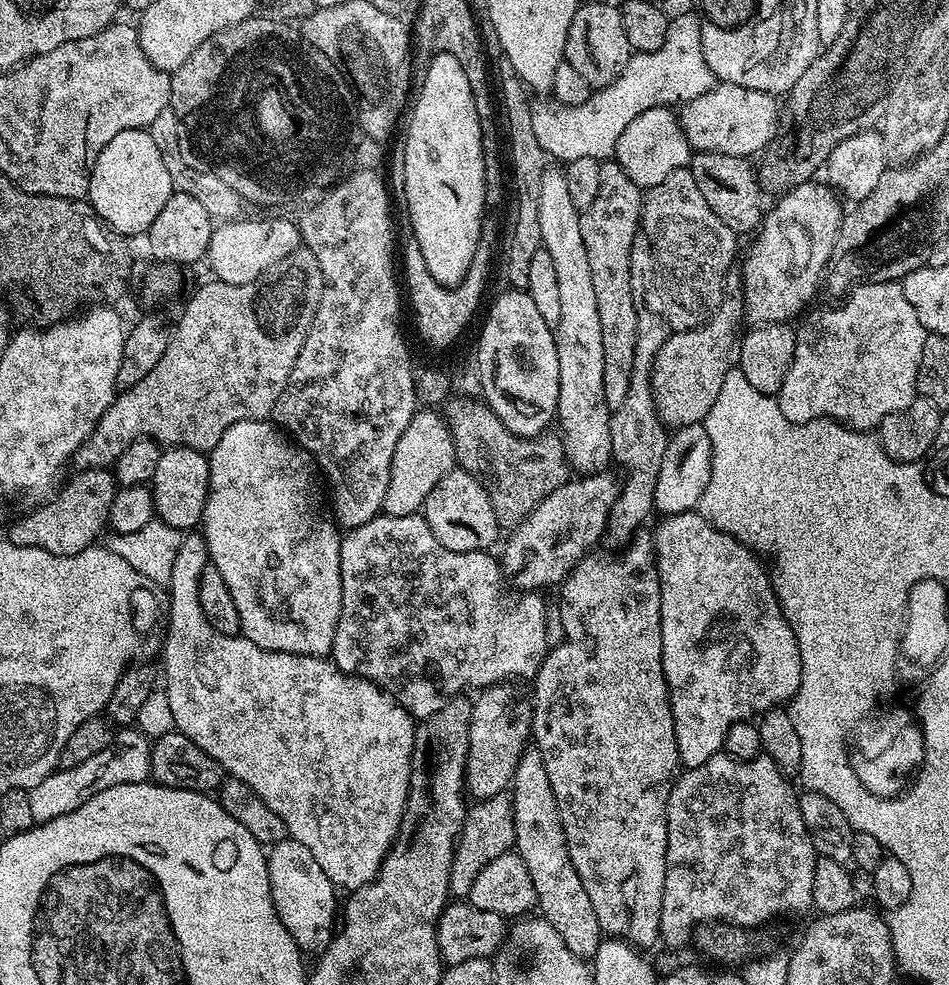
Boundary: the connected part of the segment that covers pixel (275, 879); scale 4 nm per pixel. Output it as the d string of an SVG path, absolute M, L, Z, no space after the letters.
M286 838L282 842L271 845L266 855L270 894L282 926L286 926L290 938L294 938L301 953L323 952L338 928L337 889L330 882L330 878L326 878L322 866L318 866L314 854L310 854L310 850L302 846L302 842Z

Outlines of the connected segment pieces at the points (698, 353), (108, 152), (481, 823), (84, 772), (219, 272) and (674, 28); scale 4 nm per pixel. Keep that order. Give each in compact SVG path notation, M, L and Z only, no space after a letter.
M728 294L714 315L702 326L685 332L672 332L666 342L662 342L662 350L658 350L658 358L654 358L652 367L652 397L660 421L669 429L701 423L710 414L710 406L718 402L722 378L726 378L730 367L728 355L731 352L733 355L743 320L743 295Z
M143 128L122 130L102 146L102 154L98 154L98 162L94 162L94 170L90 174L90 190L86 197L97 216L125 238L133 238L139 234L147 233L148 227L158 218L162 206L172 197L174 189L170 182L170 173L166 170L166 162L162 162L162 154L154 143L151 131Z
M508 792L494 794L494 798L477 800L471 805L464 819L460 837L456 840L454 862L450 866L450 893L453 897L467 897L474 878L482 870L482 866L490 866L494 858L513 851L514 818L512 817L512 797Z
M132 730L125 740L117 739L106 750L94 754L94 758L86 758L79 766L60 768L51 772L42 782L27 789L30 798L30 814L36 824L45 824L62 814L70 814L70 810L78 810L94 794L102 790L110 790L110 786L123 784L143 784L152 775L150 766L152 745L149 737L139 730Z
M280 216L273 220L248 219L220 222L213 227L206 260L212 263L211 275L215 279L231 284L254 282L273 271L277 264L285 263L301 247L300 225L295 219L283 220Z
M690 11L668 21L666 42L662 42L658 50L633 52L630 62L626 62L626 70L605 88L593 91L592 97L582 106L547 102L541 108L540 105L533 107L534 135L542 150L549 157L557 156L560 162L574 158L594 158L603 162L615 157L622 130L626 130L638 114L646 114L651 108L683 106L706 94L717 83L716 75L706 66L706 54L702 54L700 17Z

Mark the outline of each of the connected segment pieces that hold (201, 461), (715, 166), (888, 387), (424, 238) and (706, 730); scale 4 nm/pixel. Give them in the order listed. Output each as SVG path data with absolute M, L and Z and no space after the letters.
M168 446L161 451L158 467L154 469L154 478L150 482L156 515L166 526L179 530L192 530L204 519L204 507L210 486L210 466L208 456L193 448Z
M696 152L690 161L694 174L694 182L698 182L698 190L710 210L730 226L737 234L755 233L760 227L760 221L766 211L765 193L760 187L757 169L751 159L734 154L718 154L717 152Z
M901 281L861 283L840 303L844 302L837 308L809 311L803 317L804 325L796 328L794 362L790 362L786 382L782 382L782 390L778 393L780 409L784 417L795 424L827 418L837 420L848 428L857 428L860 432L872 432L879 429L886 414L906 410L906 406L916 399L922 346L930 333L924 329L922 322L918 322L918 314L914 314L914 306L910 306L906 299Z
M438 52L429 60L432 61L424 72L424 81L421 84L419 81L407 117L408 137L402 140L406 152L406 180L402 200L408 203L408 220L412 223L410 236L421 246L422 258L426 258L430 274L443 288L455 288L464 281L470 270L470 262L480 241L480 223L486 215L482 130L478 110L474 106L474 94L458 58L454 58L454 54Z
M693 510L693 511L690 511L690 512L683 512L683 513L682 513L682 514L674 514L674 515L673 515L673 516L664 516L664 517L663 517L663 519L661 519L661 521L662 521L662 522L661 522L661 524L660 524L660 525L658 525L658 526L657 526L657 528L656 528L656 532L655 532L655 531L654 531L654 543L655 543L655 545L656 545L656 569L657 569L657 570L658 570L658 574L659 574L659 575L660 575L660 621L661 621L661 622L662 622L662 670L663 670L663 671L664 671L664 677L665 677L665 678L666 678L666 682L667 682L667 683L668 683L668 697L669 697L669 698L670 698L670 706L671 706L671 707L672 707L672 717L673 717L673 718L674 718L674 738L675 738L675 739L676 739L676 741L677 741L677 742L678 742L678 754L679 754L679 755L680 755L680 762L681 762L681 765L683 765L683 767L684 767L684 768L685 768L685 769L689 769L689 768L693 768L693 767L694 767L694 766L702 766L702 765L703 765L703 764L705 764L705 763L706 763L706 761L708 761L708 760L709 760L709 759L710 759L710 757L711 757L711 756L714 756L714 755L717 755L717 753L719 753L719 752L720 752L720 751L721 751L721 749L723 749L723 747L724 747L724 739L725 739L725 738L726 738L726 736L727 736L727 731L728 731L728 730L730 730L730 728L731 728L731 727L732 727L732 726L734 726L734 724L735 724L735 723L738 723L738 722L740 722L740 721L747 721L747 720L748 720L748 719L749 719L749 717L751 717L751 716L752 716L752 715L750 715L750 714L751 714L751 712L756 712L756 713L755 713L755 714L763 714L763 713L765 713L765 712L768 712L768 711L770 711L770 709L771 709L771 708L779 708L779 707L781 707L781 706L784 706L784 705L787 705L787 704L788 704L788 703L789 703L789 701L791 701L791 699L792 699L792 696L793 696L793 695L794 695L794 694L795 694L795 693L796 693L796 691L797 691L797 690L798 690L798 686L799 686L799 685L800 685L800 679L801 679L801 678L802 678L802 658L801 658L801 657L800 657L800 655L799 655L799 654L798 654L798 642L797 642L797 641L796 641L796 639L795 639L795 638L794 638L794 630L793 630L793 629L792 629L792 627L791 627L791 626L789 626L789 624L788 624L788 619L787 619L787 618L786 618L786 617L785 617L785 616L784 616L784 615L783 615L783 614L782 614L782 610L781 610L781 609L780 609L780 603L779 603L779 602L778 602L778 598L777 598L777 597L776 597L776 591L774 591L774 589L773 589L773 588L772 588L772 577L771 577L771 575L770 575L770 572L769 572L769 569L768 569L768 568L767 568L767 567L766 567L766 564L765 564L765 561L764 561L764 560L763 560L763 559L761 559L761 557L760 557L760 556L759 556L759 555L757 555L757 553L755 553L755 552L753 552L753 551L752 551L752 549L751 549L751 548L747 548L747 546L746 546L746 545L745 545L745 544L744 544L744 543L743 543L743 542L742 542L742 541L741 541L741 540L735 540L735 538L733 538L733 536L731 536L731 535L730 535L730 534L726 534L726 533L725 533L725 532L719 532L719 530L718 530L718 529L716 529L716 528L712 528L712 527L711 527L711 526L710 526L710 522L706 522L706 518L702 518L702 517L701 517L701 516L700 516L700 514L699 514L699 511L696 511L696 510Z

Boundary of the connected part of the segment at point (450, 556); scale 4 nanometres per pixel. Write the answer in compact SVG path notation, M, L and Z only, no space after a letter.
M423 515L414 516L376 516L370 522L351 529L340 542L340 573L342 574L342 606L338 626L334 630L334 642L330 659L343 672L361 676L372 684L388 692L404 709L417 721L427 720L428 717L438 714L446 702L450 702L458 695L467 693L467 688L483 690L492 684L505 682L531 681L538 674L542 662L548 656L550 647L547 644L547 616L549 605L544 605L544 600L539 591L528 590L517 598L513 604L503 604L496 600L496 592L492 588L484 588L484 552L455 552L446 550L438 538L434 538L434 530L430 530Z

